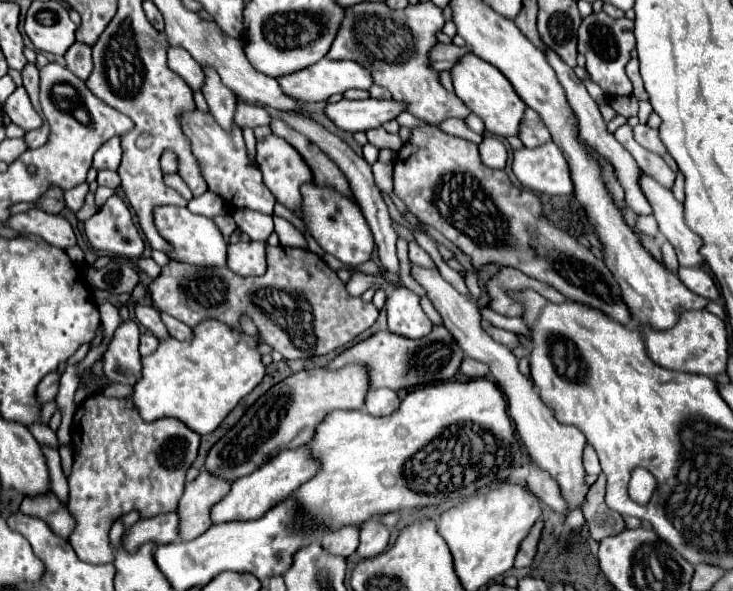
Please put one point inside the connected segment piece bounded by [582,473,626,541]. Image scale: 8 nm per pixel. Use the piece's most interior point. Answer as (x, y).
(602, 522)

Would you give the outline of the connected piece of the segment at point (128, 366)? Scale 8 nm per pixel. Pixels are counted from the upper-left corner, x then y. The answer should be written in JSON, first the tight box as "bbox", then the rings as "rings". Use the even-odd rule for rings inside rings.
{"bbox":[104,319,140,385],"rings":[[[128,319],[116,331],[104,353],[104,371],[112,383],[134,385],[140,379],[140,329],[138,323]]]}

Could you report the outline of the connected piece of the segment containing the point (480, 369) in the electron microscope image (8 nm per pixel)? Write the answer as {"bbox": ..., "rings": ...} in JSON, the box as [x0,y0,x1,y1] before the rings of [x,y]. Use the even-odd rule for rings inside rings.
{"bbox":[460,357,488,379],"rings":[[[464,357],[464,359],[462,359],[460,371],[462,371],[464,375],[472,377],[472,379],[476,379],[476,377],[486,377],[486,375],[488,375],[488,367],[486,367],[486,363],[476,361],[476,359],[472,359],[472,357]]]}

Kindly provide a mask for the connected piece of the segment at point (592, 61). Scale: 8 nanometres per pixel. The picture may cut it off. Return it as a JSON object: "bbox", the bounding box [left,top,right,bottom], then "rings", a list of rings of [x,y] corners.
{"bbox":[578,11,636,97],"rings":[[[604,11],[590,13],[582,19],[578,29],[578,53],[586,57],[586,69],[594,83],[598,83],[608,97],[632,95],[632,83],[624,71],[624,65],[630,61],[630,53],[636,47],[634,39],[634,21],[632,19],[612,19]]]}

